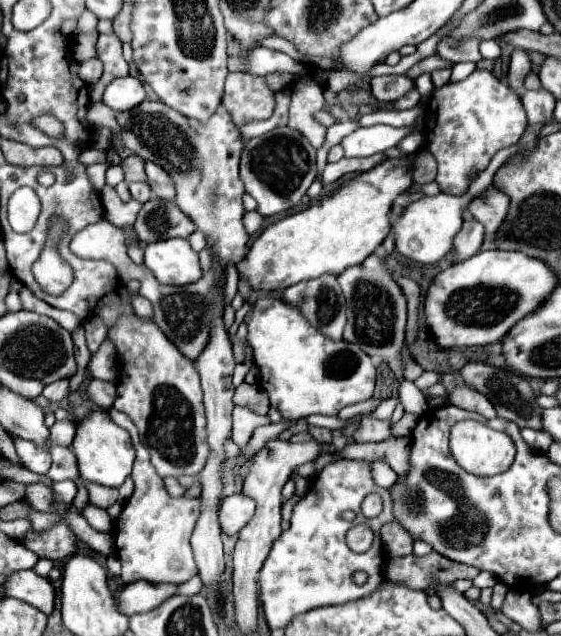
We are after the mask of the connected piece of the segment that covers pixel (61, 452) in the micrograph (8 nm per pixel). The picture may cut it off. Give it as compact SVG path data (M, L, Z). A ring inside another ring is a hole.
M52 446L52 466L46 472L46 478L50 478L52 482L60 482L60 480L76 480L78 478L78 462L76 456L70 448L66 446Z

